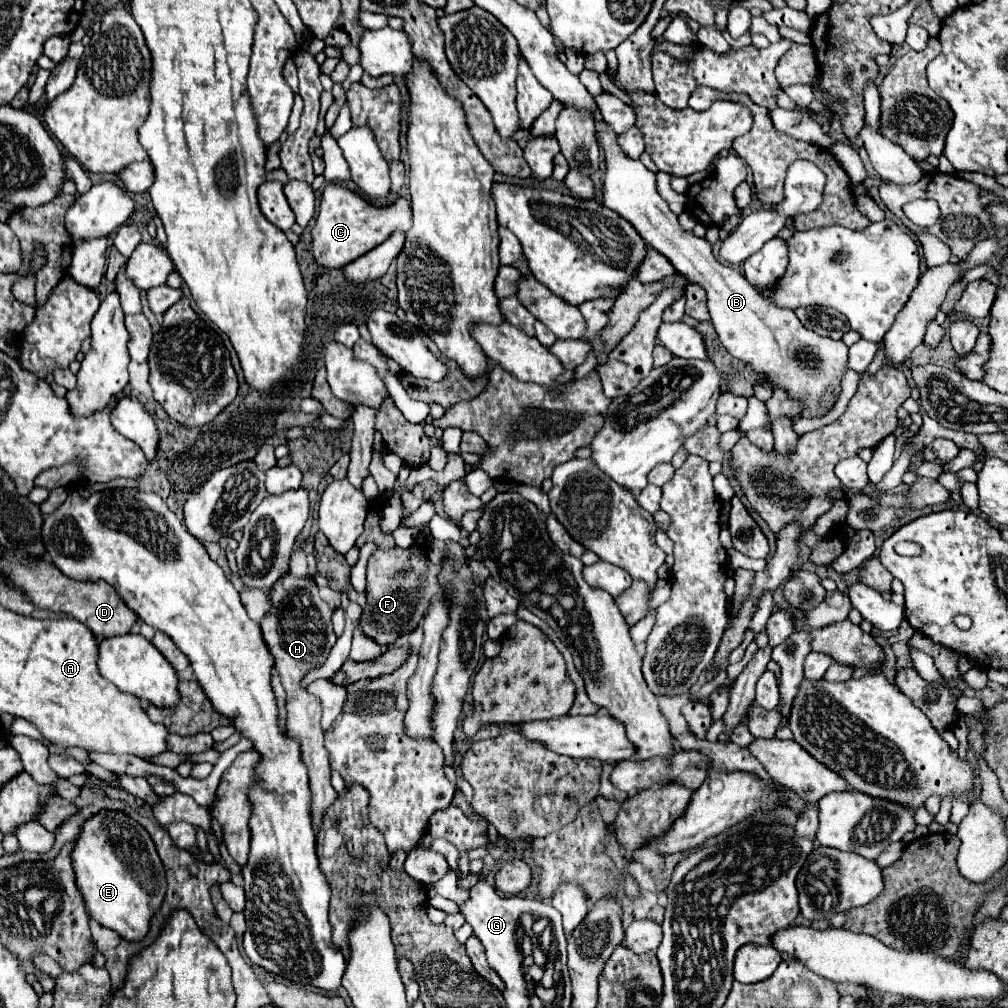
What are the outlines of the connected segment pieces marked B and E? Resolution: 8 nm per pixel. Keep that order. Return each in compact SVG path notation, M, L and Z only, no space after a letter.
M611 129L601 131L599 141L603 143L607 155L603 203L633 223L649 247L665 255L677 273L683 273L705 287L711 323L719 341L733 357L749 363L755 371L765 375L773 387L783 387L791 397L803 397L805 409L801 415L805 419L821 417L817 407L825 389L841 389L841 377L847 371L847 345L843 341L819 337L811 329L805 329L791 309L775 305L771 299L757 293L737 269L719 263L707 239L697 237L693 231L685 231L679 225L677 215L655 189L655 173L651 173L639 159L629 159L619 149L617 135Z
M101 811L91 817L75 843L73 867L87 913L97 923L133 943L141 941L149 933L151 917L159 911L165 899L167 883L155 845L137 821L111 811Z

